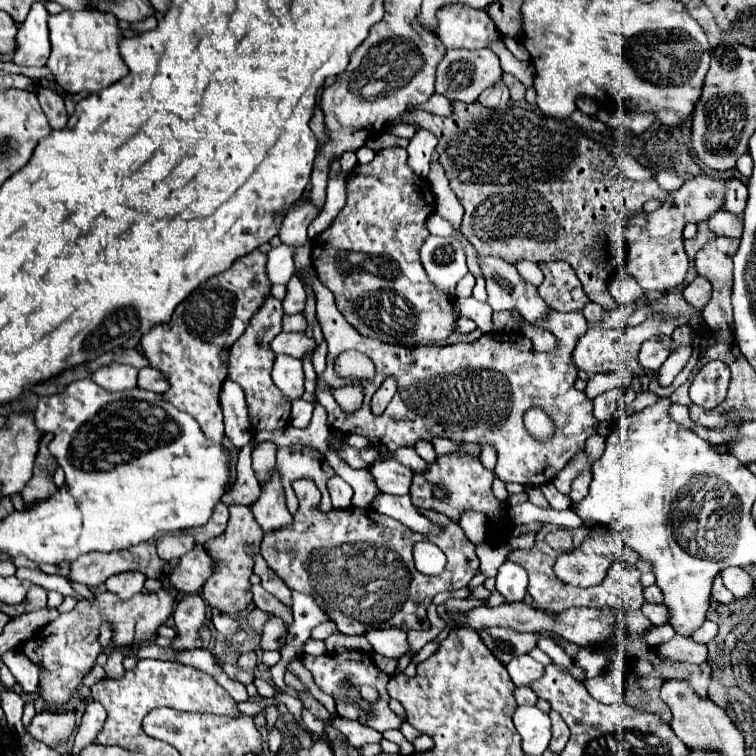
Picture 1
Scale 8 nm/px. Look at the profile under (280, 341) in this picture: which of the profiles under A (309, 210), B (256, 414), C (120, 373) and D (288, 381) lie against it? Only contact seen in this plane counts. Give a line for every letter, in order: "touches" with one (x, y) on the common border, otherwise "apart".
A: apart
B: touches (270, 340)
C: apart
D: touches (289, 355)

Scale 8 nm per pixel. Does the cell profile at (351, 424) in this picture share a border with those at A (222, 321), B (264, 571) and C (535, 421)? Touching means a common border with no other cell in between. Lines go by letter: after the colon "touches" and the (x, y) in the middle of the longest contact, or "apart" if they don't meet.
A: apart
B: apart
C: touches (548, 415)

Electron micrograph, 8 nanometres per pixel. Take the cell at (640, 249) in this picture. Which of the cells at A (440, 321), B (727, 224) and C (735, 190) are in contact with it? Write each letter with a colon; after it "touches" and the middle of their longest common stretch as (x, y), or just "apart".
A: apart
B: touches (712, 212)
C: touches (723, 192)

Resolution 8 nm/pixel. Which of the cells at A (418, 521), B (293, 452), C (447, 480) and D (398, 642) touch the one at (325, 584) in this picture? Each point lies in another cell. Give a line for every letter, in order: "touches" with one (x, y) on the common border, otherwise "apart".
A: touches (409, 527)
B: touches (297, 496)
C: touches (439, 513)
D: touches (386, 627)

